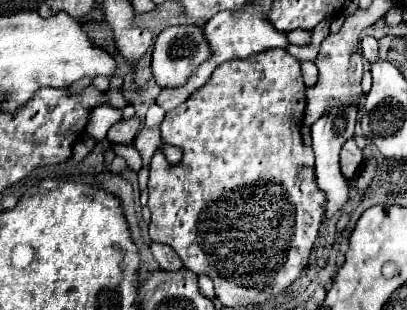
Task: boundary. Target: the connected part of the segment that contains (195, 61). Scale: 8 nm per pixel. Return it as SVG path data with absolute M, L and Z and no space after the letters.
M194 24L170 26L170 28L162 30L154 42L152 72L154 72L154 78L160 88L182 86L188 80L188 76L194 72L194 68L200 66L208 58L210 58L210 48L208 48L208 42L198 26L194 26Z

